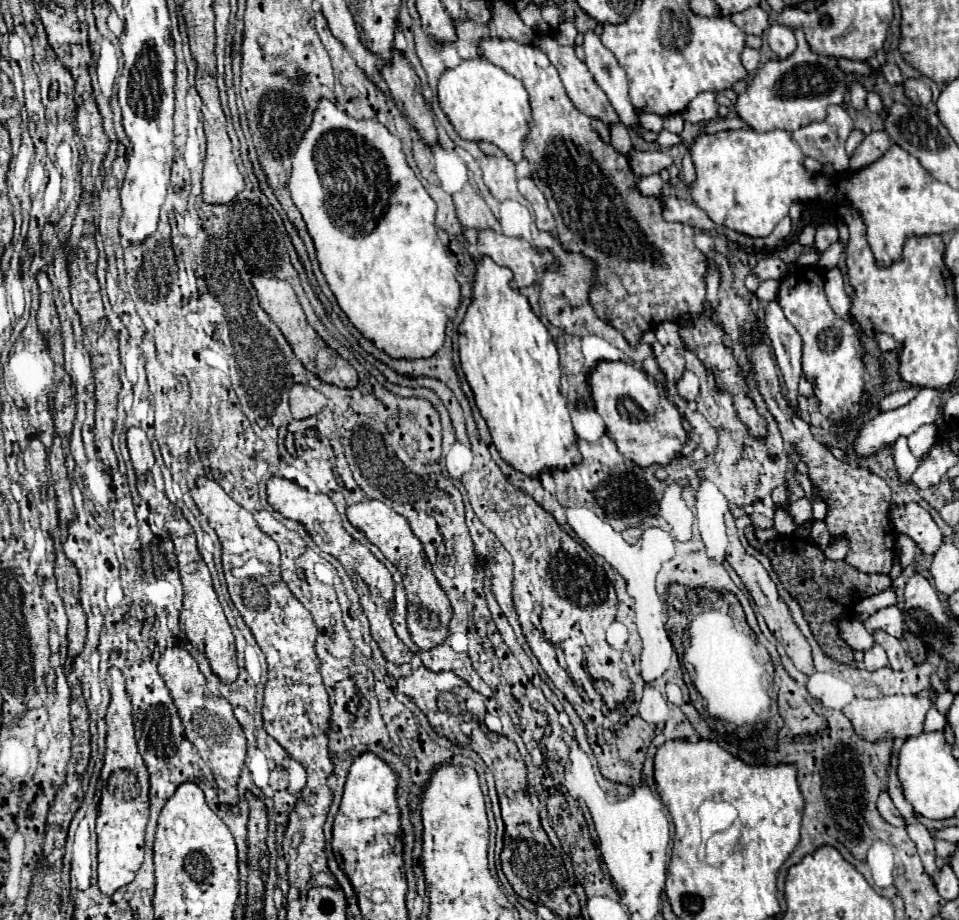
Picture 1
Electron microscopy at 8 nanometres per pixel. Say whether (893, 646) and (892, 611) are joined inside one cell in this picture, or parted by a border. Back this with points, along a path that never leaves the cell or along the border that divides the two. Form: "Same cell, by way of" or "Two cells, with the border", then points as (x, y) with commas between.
Two cells, with the border (873, 633), (878, 632), (878, 630), (883, 630), (884, 632), (887, 632), (888, 634), (894, 635), (896, 638), (903, 640)

